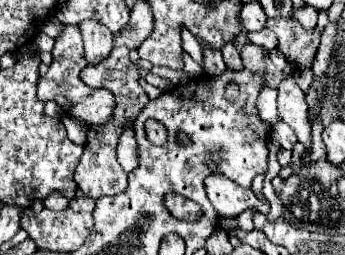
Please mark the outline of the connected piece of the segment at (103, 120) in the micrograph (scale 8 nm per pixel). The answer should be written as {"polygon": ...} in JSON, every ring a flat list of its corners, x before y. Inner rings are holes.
{"polygon":[[78,24,64,26,64,32,56,38,54,50,52,50,52,64,48,72,38,80,38,98,42,102,54,100,58,102,70,116,94,126,94,124,108,124,116,110,116,98,110,90,96,90,90,88,80,80,80,72,86,66,84,60,84,48,82,48,82,36]]}

